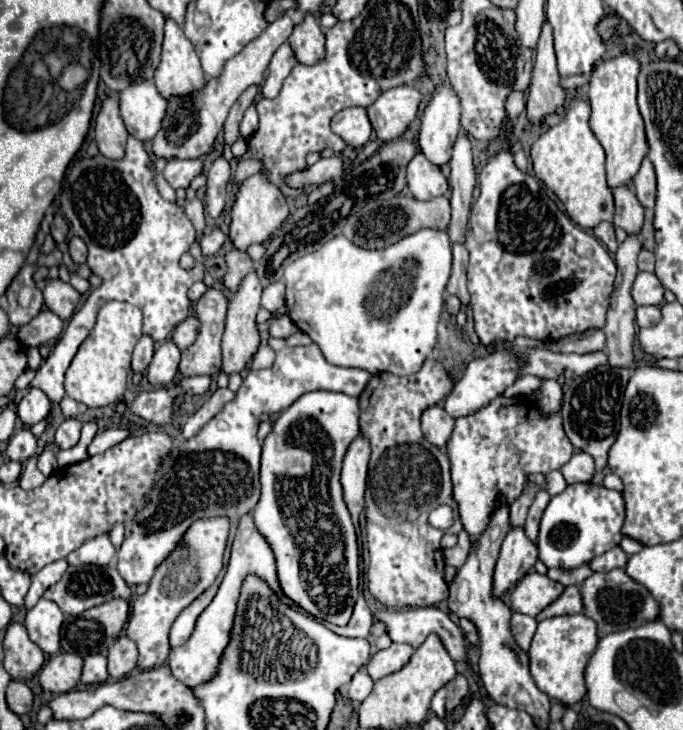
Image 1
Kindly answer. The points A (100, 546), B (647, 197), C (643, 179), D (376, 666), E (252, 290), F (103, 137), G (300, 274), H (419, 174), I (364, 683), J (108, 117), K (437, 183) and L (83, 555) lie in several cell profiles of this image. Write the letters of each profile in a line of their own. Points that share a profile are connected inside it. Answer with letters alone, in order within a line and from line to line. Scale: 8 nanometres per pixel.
A L
B C
D
E
F J
G
H K
I

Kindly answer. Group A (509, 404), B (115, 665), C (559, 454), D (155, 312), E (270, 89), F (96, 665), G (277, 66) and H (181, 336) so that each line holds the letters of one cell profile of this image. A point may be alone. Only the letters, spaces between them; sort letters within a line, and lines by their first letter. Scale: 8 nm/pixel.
A C
B
D
E G
F
H

